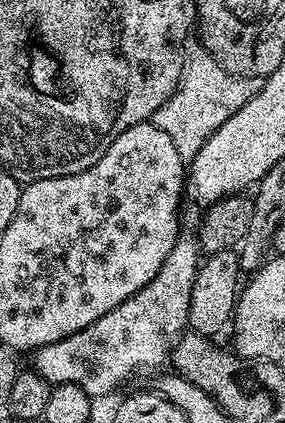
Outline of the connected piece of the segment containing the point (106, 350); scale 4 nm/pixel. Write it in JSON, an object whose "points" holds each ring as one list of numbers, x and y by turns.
{"points":[[186,231,179,232,172,251,168,251,168,259,164,259,164,267,156,271,156,277,150,283,140,291,136,291,136,295,124,299,120,307,112,307,108,315,100,315,96,323,88,323,88,327,56,343,48,343,44,347,33,350,33,372,39,373,42,378,50,382,51,386,72,383,84,387,84,391,90,398,98,399,98,397,108,396,117,385,124,384,137,369,159,368,158,370,161,370,163,368,161,365,171,360,172,350,188,325,192,283,196,279,200,264,198,253,200,254,199,238,193,232,192,234]]}

